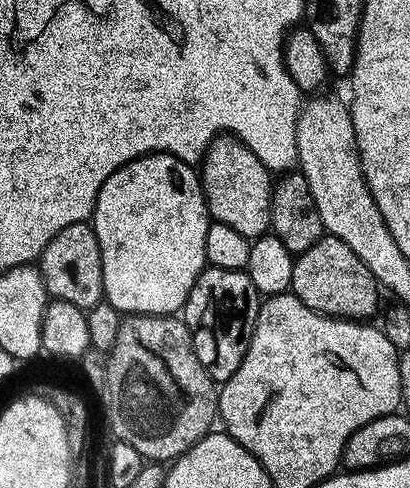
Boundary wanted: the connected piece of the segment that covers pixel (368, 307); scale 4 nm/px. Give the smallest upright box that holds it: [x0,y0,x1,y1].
[291,236,382,320]

